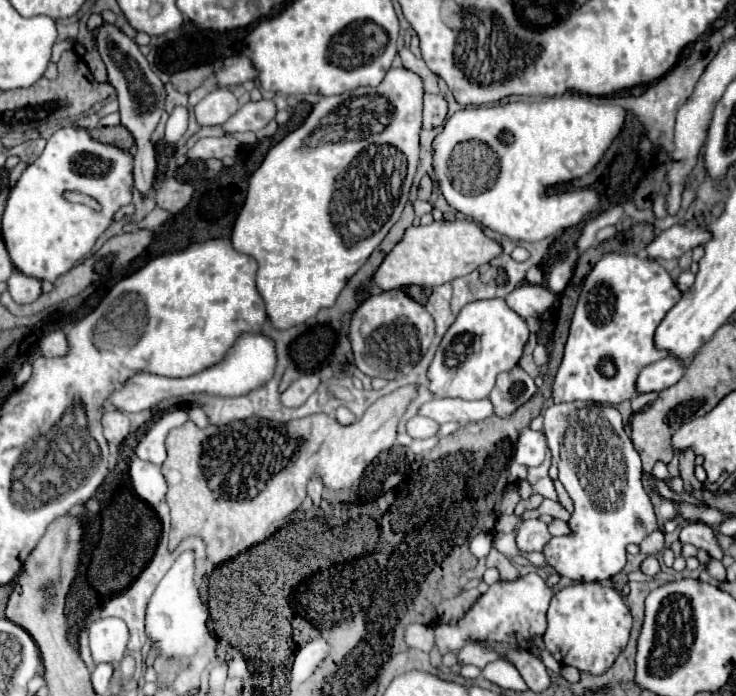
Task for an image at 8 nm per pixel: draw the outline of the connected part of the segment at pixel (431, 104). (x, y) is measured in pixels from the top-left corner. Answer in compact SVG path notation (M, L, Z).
M424 94L424 128L436 128L446 118L446 102L440 94Z

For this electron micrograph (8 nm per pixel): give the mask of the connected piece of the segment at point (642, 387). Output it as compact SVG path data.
M676 356L658 360L650 366L646 366L646 370L642 370L642 374L638 376L638 392L640 394L662 392L662 390L678 384L684 370L686 370L686 362Z

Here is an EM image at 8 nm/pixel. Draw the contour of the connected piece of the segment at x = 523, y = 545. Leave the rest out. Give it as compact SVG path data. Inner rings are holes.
M540 518L524 520L516 532L516 546L522 552L542 552L550 542L552 534L548 532L548 524Z

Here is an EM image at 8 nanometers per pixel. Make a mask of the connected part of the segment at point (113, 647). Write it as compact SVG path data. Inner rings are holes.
M96 616L88 626L88 634L94 664L116 664L124 658L128 642L128 628L124 620Z

